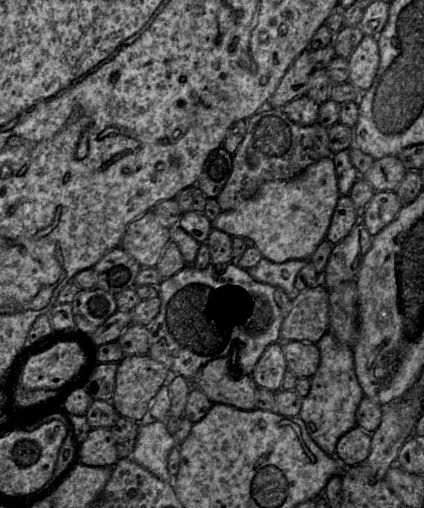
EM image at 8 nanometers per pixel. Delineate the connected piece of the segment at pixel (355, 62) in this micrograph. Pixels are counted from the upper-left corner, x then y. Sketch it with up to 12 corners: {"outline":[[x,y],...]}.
{"outline":[[364,36],[348,58],[349,80],[360,93],[379,67],[377,37]]}

